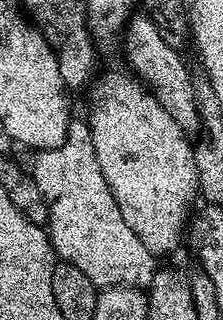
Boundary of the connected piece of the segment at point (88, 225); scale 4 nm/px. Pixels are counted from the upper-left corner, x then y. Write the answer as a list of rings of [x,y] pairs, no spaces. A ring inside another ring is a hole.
[[[74,118],[69,125],[65,140],[57,147],[34,154],[31,174],[35,185],[39,185],[42,199],[49,205],[48,226],[53,227],[53,235],[61,242],[60,258],[66,263],[75,265],[75,269],[83,269],[87,277],[98,289],[106,287],[139,287],[148,288],[153,279],[155,257],[135,237],[131,225],[123,221],[123,213],[119,213],[119,205],[115,205],[115,197],[111,197],[111,189],[103,177],[103,169],[99,169],[99,161],[95,157],[95,145],[89,132],[88,122],[84,118]]]

